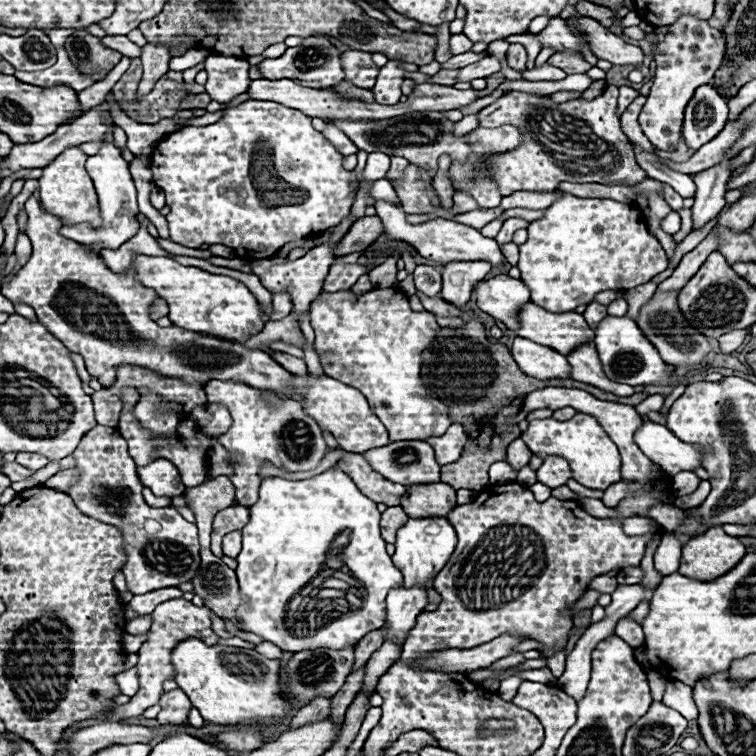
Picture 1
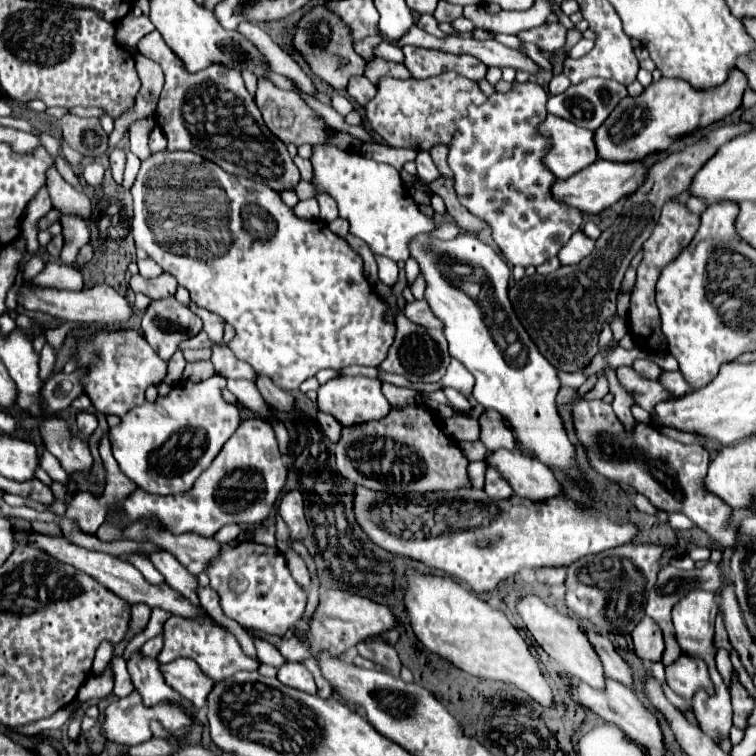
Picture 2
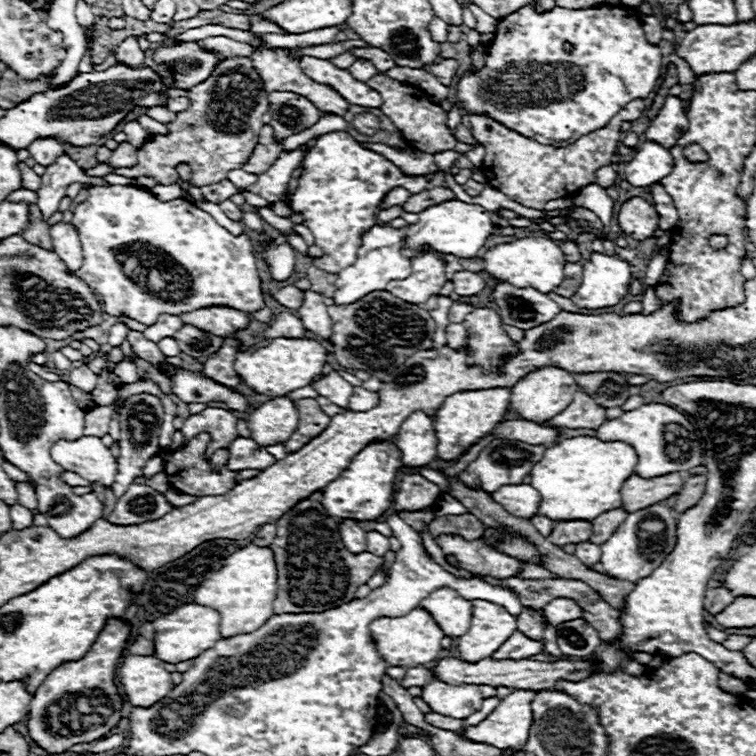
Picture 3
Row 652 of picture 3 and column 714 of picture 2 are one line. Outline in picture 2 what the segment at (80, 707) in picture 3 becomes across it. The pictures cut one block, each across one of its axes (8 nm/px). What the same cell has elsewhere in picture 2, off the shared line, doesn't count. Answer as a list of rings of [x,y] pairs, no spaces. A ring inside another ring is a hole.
[[[738,68],[730,70],[726,80],[728,82],[724,82],[722,86],[698,90],[686,80],[662,78],[644,88],[640,96],[622,98],[622,102],[618,102],[606,122],[596,130],[594,142],[598,148],[598,156],[614,162],[646,158],[656,150],[666,150],[674,140],[688,132],[694,132],[698,126],[706,128],[722,120],[742,104],[742,94],[748,88],[748,78]]]

